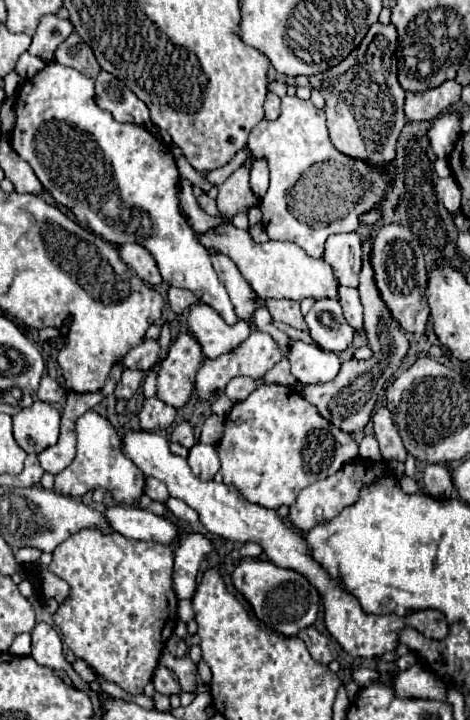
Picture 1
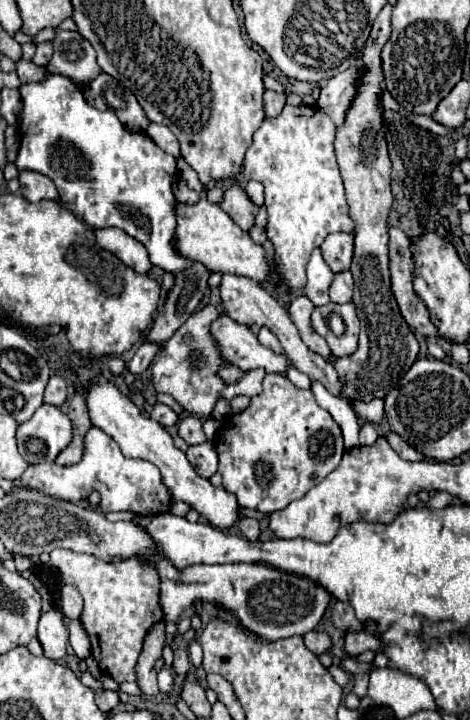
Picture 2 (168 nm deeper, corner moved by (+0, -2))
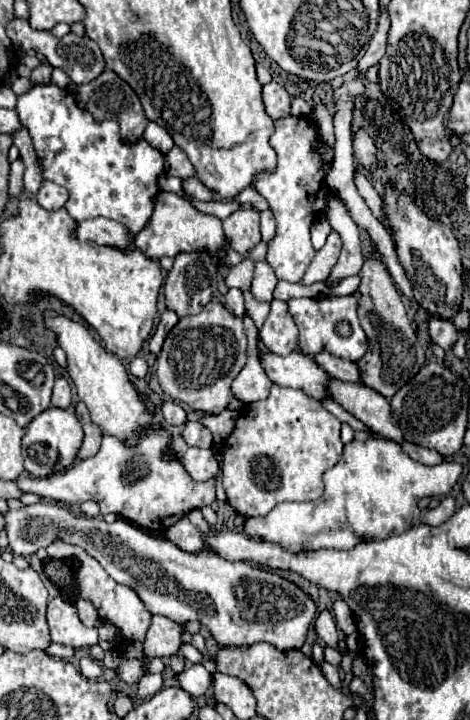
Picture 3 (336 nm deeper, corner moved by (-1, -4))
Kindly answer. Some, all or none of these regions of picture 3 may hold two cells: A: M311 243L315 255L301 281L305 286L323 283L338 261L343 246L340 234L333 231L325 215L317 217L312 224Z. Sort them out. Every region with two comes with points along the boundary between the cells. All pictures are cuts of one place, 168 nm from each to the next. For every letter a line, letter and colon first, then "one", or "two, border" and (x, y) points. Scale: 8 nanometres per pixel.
A: two, border (332, 230), (321, 247), (315, 251)

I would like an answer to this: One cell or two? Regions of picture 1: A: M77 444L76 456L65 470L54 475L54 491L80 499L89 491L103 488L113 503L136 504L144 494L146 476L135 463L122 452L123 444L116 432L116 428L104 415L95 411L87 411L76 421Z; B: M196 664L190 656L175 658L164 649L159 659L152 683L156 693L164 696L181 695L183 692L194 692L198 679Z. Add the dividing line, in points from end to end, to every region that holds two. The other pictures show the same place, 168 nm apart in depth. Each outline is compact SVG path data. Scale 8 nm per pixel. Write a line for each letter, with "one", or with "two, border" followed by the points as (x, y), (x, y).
A: one
B: two, border (159, 663), (162, 663), (173, 674), (182, 690)

